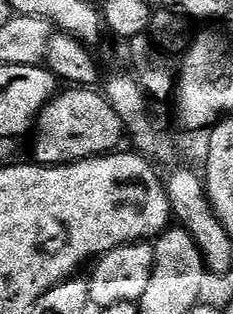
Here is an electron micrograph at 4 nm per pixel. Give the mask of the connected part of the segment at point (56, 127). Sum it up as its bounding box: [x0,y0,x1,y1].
[32,87,126,165]

